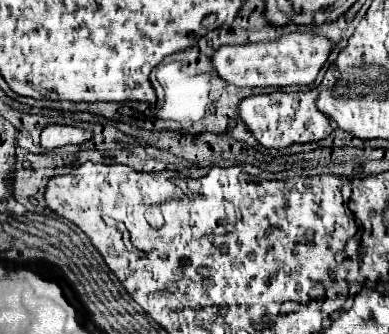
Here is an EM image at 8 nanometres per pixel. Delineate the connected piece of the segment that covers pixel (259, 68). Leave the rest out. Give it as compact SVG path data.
M287 34L277 40L243 44L243 46L221 46L213 52L211 64L219 78L235 86L293 86L313 84L317 72L325 64L333 44L323 36L313 34Z

